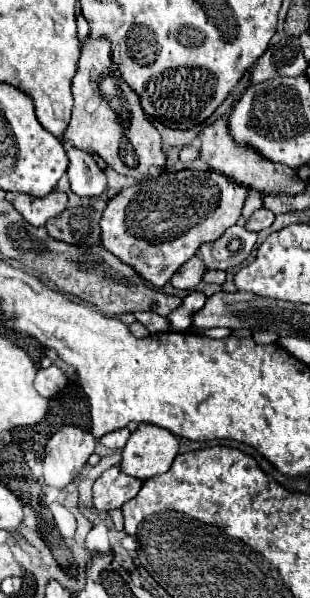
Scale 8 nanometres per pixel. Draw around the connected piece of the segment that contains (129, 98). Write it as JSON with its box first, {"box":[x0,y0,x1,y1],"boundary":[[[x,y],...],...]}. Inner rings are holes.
{"box":[61,40,165,178],"boundary":[[[87,40],[81,48],[79,70],[73,78],[73,118],[63,132],[61,142],[79,150],[91,150],[99,154],[119,174],[139,178],[149,172],[151,166],[165,166],[165,154],[161,152],[161,136],[147,120],[137,94],[123,82],[119,70],[111,64],[107,40]],[[97,96],[101,102],[95,112],[87,112],[87,98]]]}

